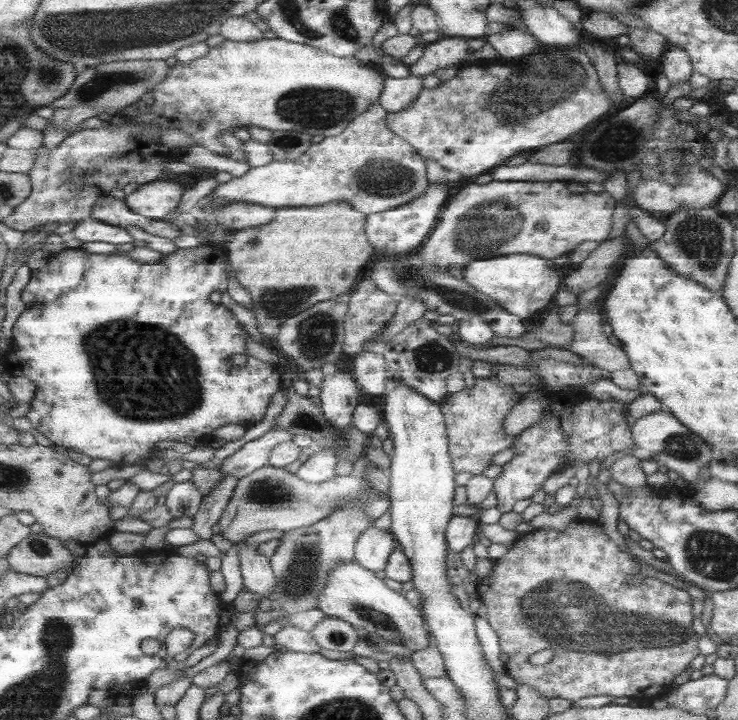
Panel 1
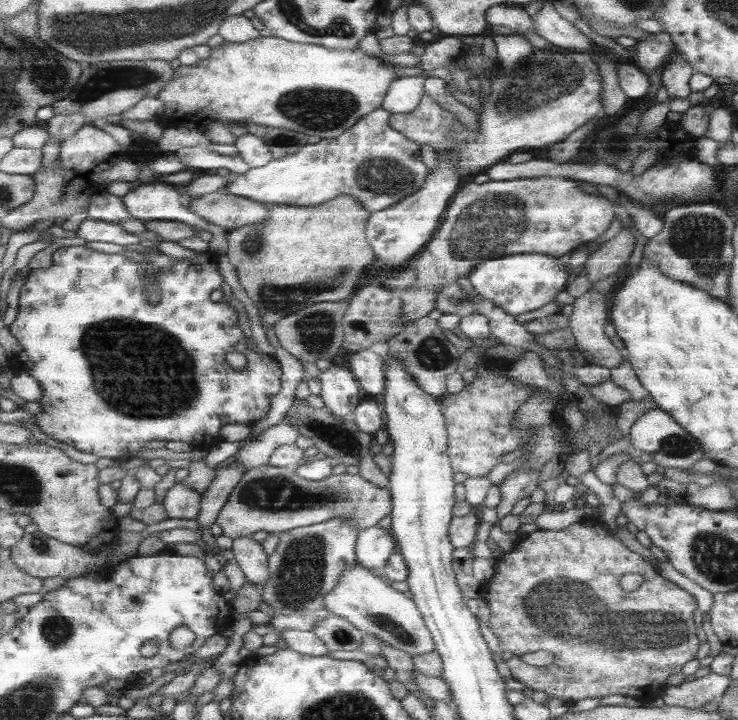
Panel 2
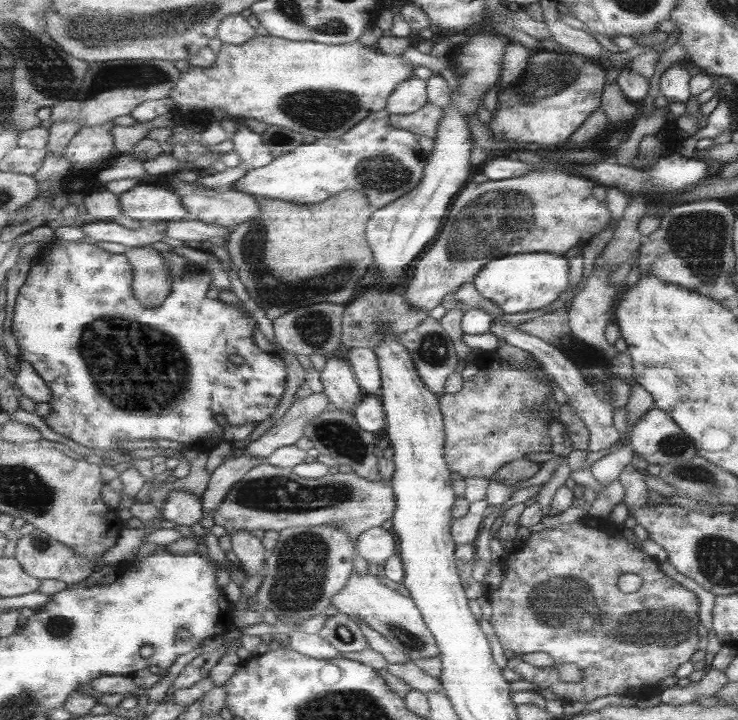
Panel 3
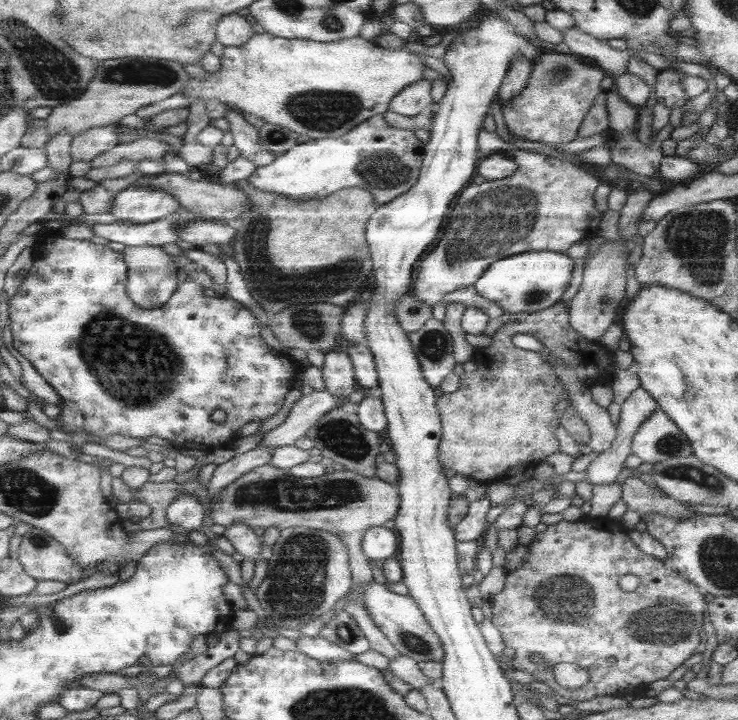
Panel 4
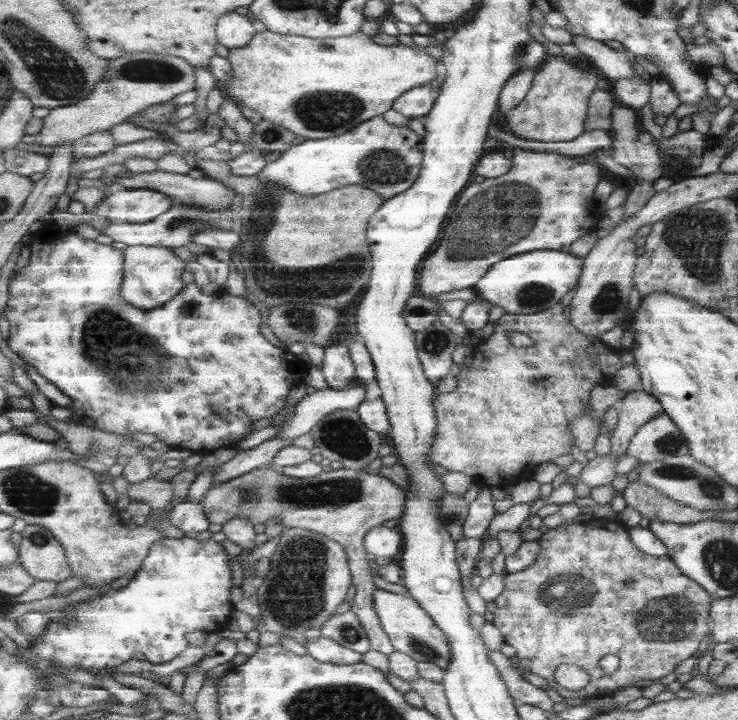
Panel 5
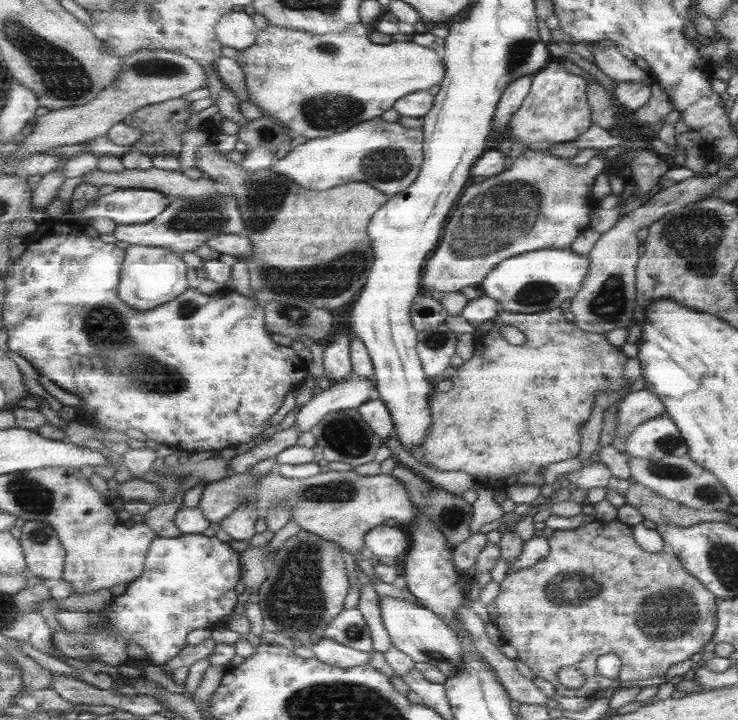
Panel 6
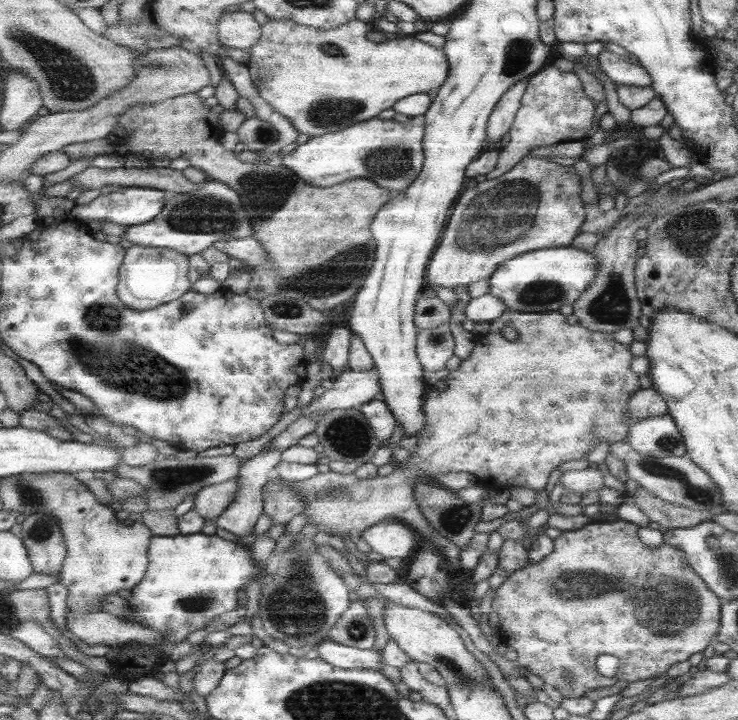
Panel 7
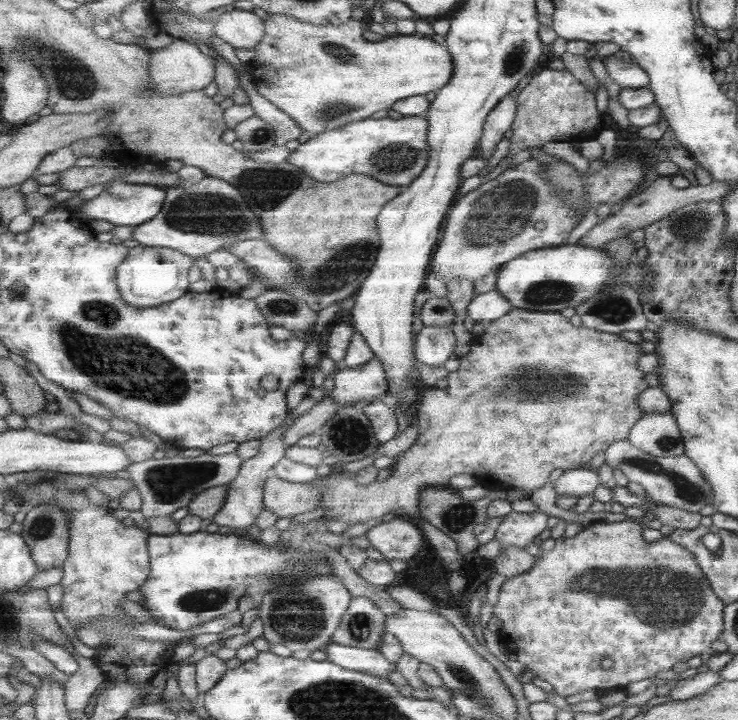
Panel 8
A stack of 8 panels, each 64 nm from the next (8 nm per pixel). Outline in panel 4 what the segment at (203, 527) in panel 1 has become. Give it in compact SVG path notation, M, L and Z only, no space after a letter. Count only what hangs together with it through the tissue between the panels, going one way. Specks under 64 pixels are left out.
M261 445L241 454L236 454L228 461L221 463L214 470L211 483L208 485L209 500L213 500L221 490L237 482L244 474L271 462L274 450Z

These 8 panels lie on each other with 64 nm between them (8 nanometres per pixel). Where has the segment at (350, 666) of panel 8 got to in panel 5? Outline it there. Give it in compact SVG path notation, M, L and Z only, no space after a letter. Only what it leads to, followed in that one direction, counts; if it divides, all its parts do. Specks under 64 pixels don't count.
M320 636L316 641L305 644L307 654L319 659L319 662L331 663L337 666L355 664L361 660L362 655L353 652L338 642Z

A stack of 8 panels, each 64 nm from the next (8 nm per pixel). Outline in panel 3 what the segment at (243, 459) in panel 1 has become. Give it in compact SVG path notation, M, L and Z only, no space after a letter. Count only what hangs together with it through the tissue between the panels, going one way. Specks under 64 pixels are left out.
M322 393L297 399L279 422L246 446L244 454L266 459L277 449L293 446L304 436L307 425L327 409L329 402Z

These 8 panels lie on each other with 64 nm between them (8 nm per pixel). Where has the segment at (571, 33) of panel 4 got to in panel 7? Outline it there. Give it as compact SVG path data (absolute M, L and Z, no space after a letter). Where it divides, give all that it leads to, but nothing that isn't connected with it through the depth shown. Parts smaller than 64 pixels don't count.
M602 50L598 53L599 69L617 86L649 87L650 76L641 65L632 64L627 56Z

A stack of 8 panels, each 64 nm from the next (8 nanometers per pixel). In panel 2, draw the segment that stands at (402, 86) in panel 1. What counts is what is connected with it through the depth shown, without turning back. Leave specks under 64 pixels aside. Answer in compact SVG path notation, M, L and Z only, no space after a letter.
M424 76L397 78L387 89L382 108L390 114L401 114L413 110L424 95L422 87Z

